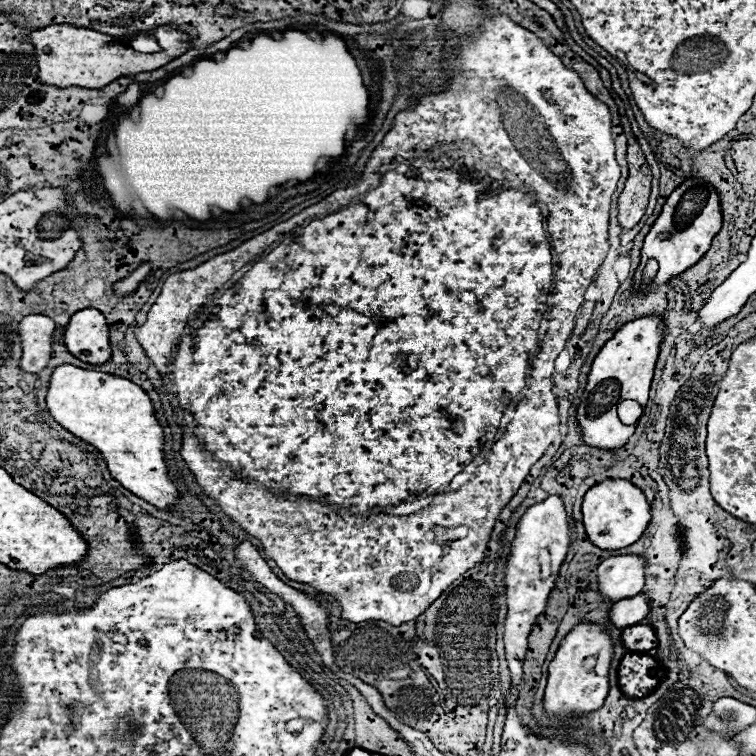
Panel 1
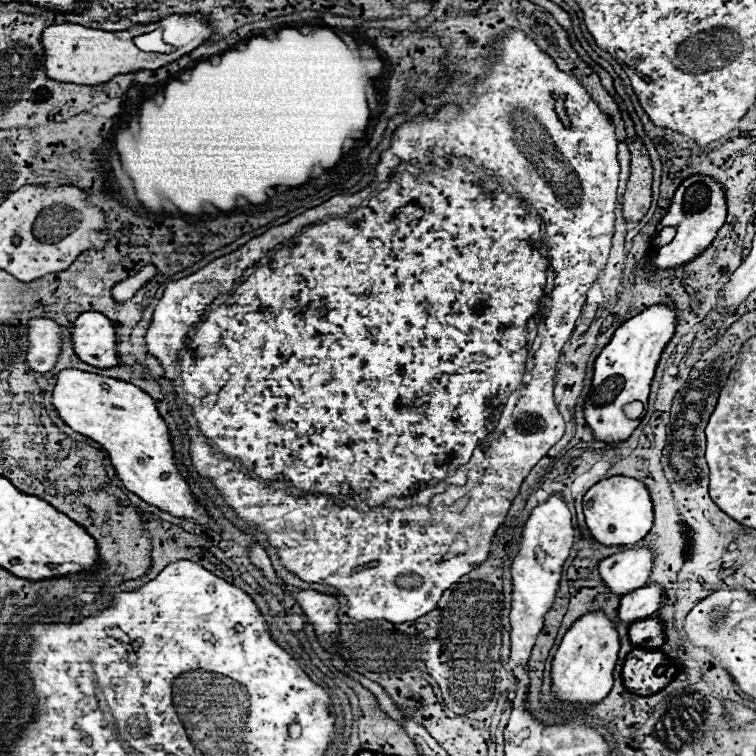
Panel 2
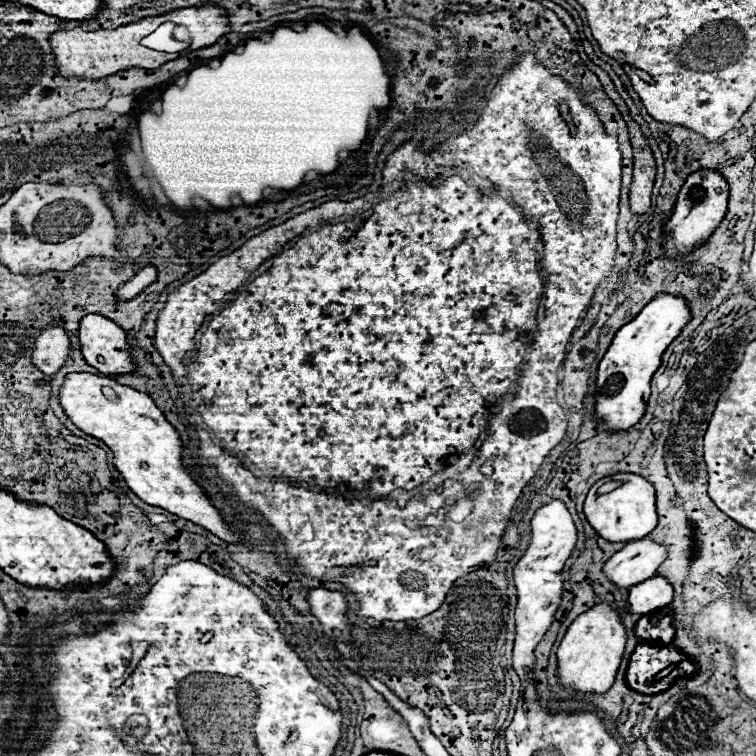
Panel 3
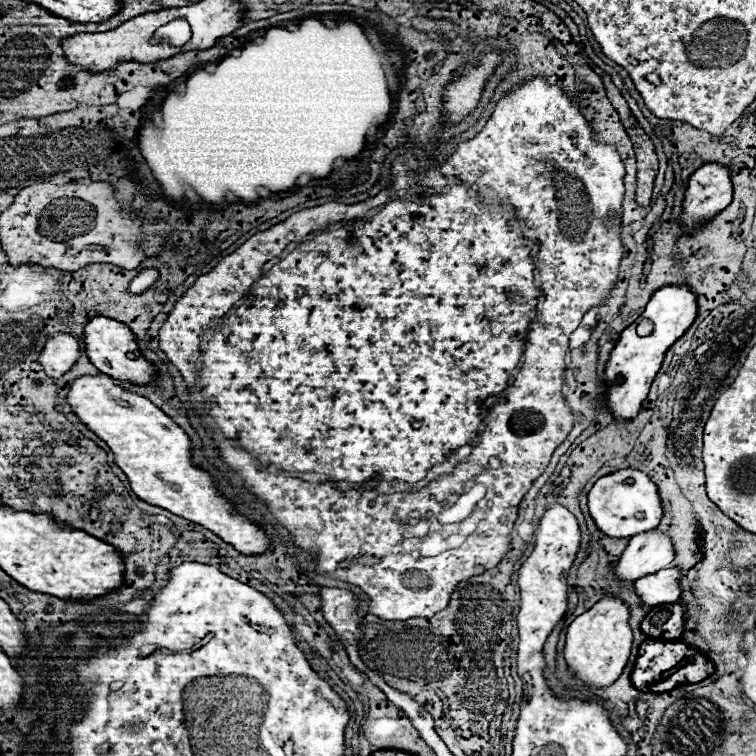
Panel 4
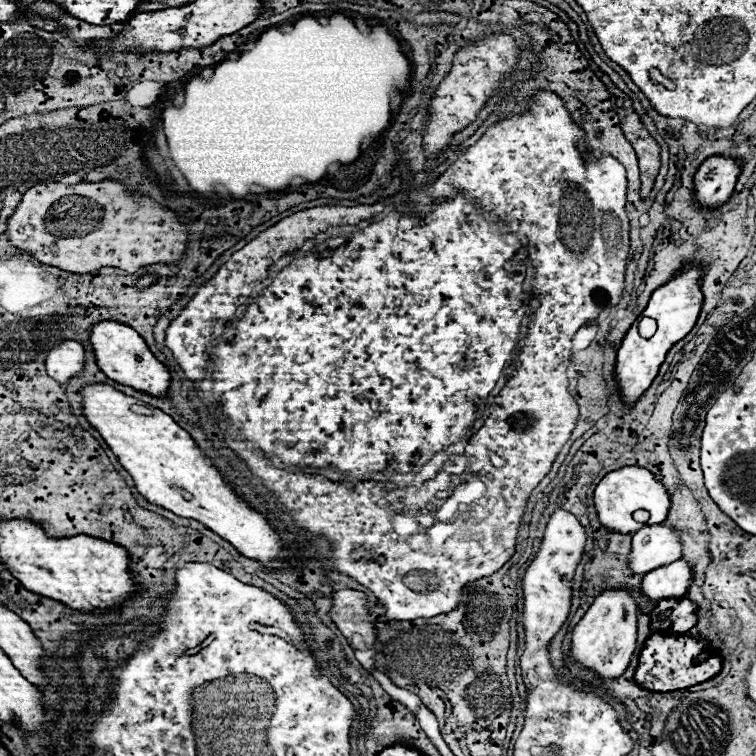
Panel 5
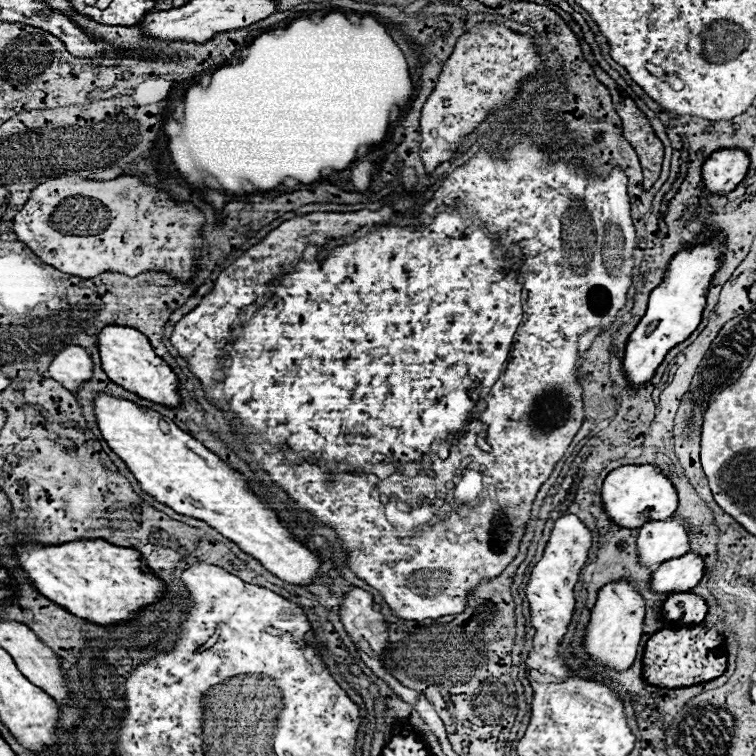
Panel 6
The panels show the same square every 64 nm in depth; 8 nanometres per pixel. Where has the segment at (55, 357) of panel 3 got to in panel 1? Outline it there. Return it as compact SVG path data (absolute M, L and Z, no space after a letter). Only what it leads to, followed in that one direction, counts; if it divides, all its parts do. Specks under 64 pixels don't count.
M26 316L20 326L20 344L22 344L22 358L20 370L24 372L40 372L46 368L52 356L52 334L54 322L46 316Z

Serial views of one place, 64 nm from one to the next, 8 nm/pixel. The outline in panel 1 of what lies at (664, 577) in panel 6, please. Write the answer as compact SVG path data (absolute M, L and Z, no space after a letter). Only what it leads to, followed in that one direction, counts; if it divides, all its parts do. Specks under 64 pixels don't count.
M638 594L634 598L624 598L622 602L612 604L610 612L608 612L608 620L612 626L616 628L628 628L638 624L648 610L648 602L644 594Z

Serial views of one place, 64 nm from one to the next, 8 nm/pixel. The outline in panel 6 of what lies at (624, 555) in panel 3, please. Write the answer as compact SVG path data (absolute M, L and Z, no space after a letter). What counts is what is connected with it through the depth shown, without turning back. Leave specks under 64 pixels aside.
M666 518L662 522L646 522L638 532L638 564L650 568L688 552L688 528L684 522Z

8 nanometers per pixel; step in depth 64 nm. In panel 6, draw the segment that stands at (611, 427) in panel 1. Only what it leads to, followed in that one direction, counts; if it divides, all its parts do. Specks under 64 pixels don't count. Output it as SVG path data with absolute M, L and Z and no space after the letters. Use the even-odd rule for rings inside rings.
M722 238L710 240L706 246L696 244L684 252L678 252L674 260L670 262L666 276L660 286L656 286L650 294L648 310L634 328L634 332L628 336L626 350L624 350L624 376L632 388L644 386L656 372L656 368L662 364L664 356L668 350L672 350L676 344L684 342L700 324L702 310L706 306L706 292L710 286L710 280L714 272L720 266L720 254L722 254ZM648 322L658 322L656 330L652 334L646 334L646 324Z

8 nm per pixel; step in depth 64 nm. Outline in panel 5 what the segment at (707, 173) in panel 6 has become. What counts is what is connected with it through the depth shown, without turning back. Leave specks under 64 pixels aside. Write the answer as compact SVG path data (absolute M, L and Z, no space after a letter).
M712 156L704 160L694 176L696 204L708 210L726 204L728 198L732 196L738 174L740 174L740 162L734 158Z

